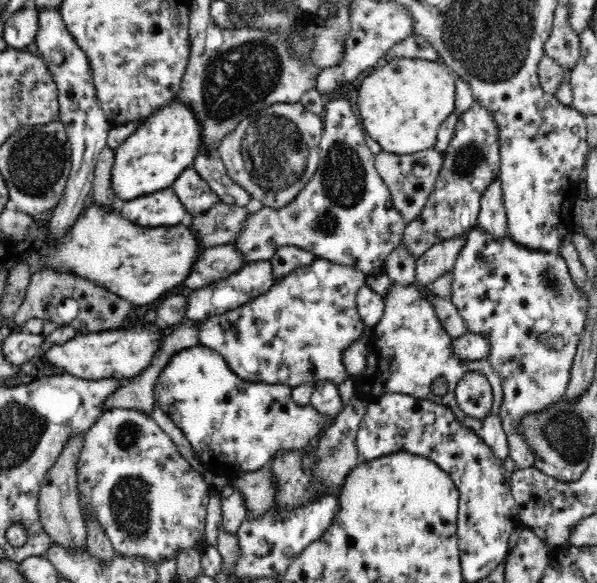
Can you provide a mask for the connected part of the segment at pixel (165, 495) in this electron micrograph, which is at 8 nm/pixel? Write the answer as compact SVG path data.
M113 408L82 433L82 447L75 465L77 498L83 520L96 522L107 535L118 556L159 566L165 560L177 560L179 554L196 550L200 556L207 550L205 525L211 486L177 451L169 434L143 410Z

